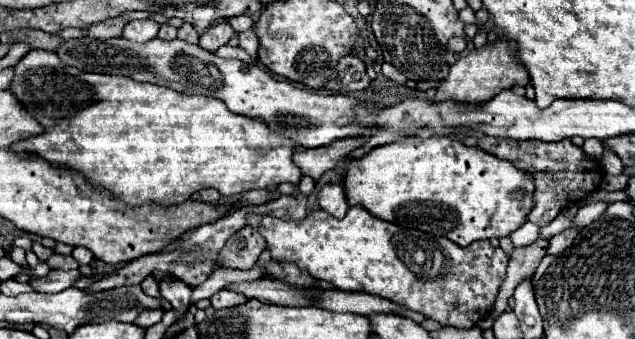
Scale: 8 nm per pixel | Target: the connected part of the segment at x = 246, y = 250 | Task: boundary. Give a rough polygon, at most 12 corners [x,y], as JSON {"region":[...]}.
{"region":[[251,226],[231,234],[219,254],[227,268],[249,270],[263,250]]}

